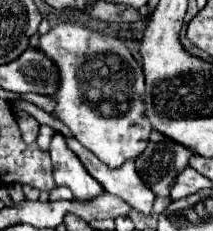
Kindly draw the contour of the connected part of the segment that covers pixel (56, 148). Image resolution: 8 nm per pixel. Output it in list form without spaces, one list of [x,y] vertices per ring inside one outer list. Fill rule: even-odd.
[[[55,132],[49,144],[49,154],[53,158],[53,176],[57,186],[71,188],[75,200],[93,198],[95,194],[103,192],[99,182],[95,182],[95,178],[83,168],[81,160],[75,158],[75,152],[67,146],[61,132]]]

